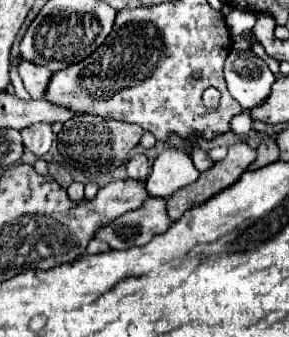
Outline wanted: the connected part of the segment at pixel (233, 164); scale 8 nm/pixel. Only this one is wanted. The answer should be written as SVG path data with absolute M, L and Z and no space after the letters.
M239 141L233 147L229 147L225 159L213 163L213 167L203 171L195 183L179 189L167 199L169 219L179 221L185 211L205 203L221 189L233 185L241 177L241 173L255 161L255 157L257 157L255 149L249 147L245 141Z

